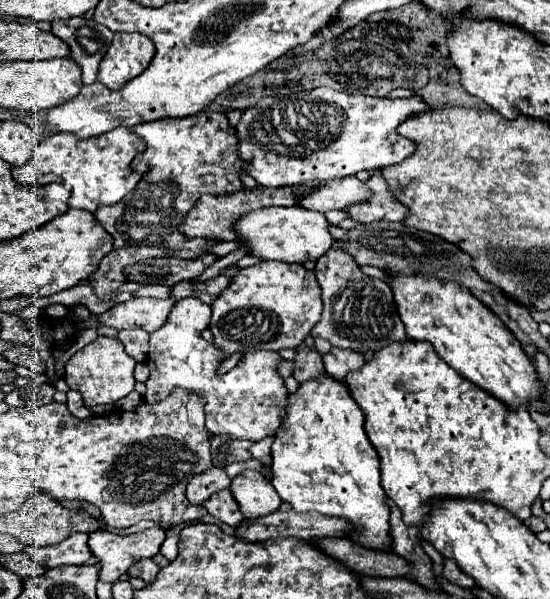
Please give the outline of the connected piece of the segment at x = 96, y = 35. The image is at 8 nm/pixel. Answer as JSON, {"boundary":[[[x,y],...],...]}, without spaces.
{"boundary":[[[76,16],[68,20],[54,20],[52,34],[70,46],[72,60],[82,68],[82,82],[96,82],[98,64],[104,58],[114,32],[94,20]]]}

